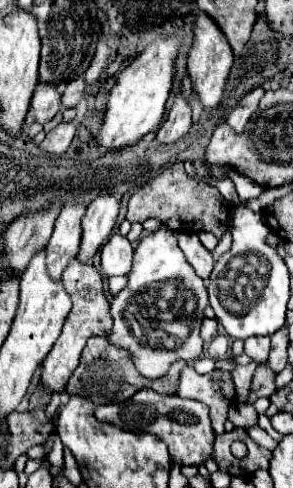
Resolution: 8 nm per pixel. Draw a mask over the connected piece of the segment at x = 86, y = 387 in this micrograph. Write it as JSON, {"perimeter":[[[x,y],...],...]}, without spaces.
{"perimeter":[[[89,337],[87,345],[81,353],[81,361],[79,367],[73,371],[73,375],[69,377],[67,383],[67,393],[69,395],[81,395],[81,397],[89,397],[95,405],[105,405],[105,403],[121,403],[127,401],[129,397],[133,397],[139,389],[155,389],[157,393],[163,395],[175,395],[177,393],[177,383],[179,383],[179,373],[185,367],[185,361],[177,361],[175,365],[171,365],[169,375],[161,377],[161,379],[147,379],[143,377],[133,365],[131,365],[131,357],[127,357],[127,351],[123,349],[115,349],[115,345],[111,345],[109,341],[105,341],[105,337]]]}

